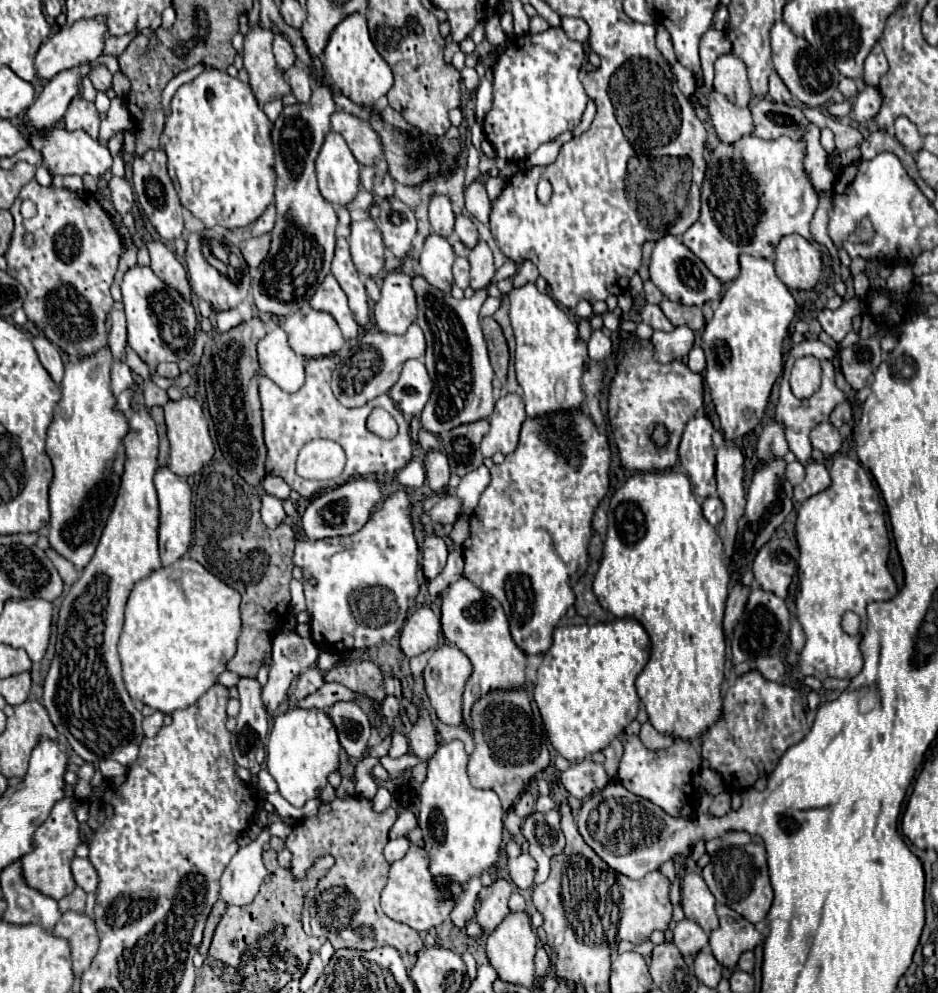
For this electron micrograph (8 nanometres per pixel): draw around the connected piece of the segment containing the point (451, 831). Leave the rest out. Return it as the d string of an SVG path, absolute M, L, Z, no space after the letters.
M460 740L444 742L428 760L428 774L420 788L418 826L422 828L424 850L430 860L430 874L434 884L442 890L442 900L450 898L446 886L450 882L468 884L470 878L492 872L502 846L502 816L500 800L490 790L478 790L466 776L468 754Z

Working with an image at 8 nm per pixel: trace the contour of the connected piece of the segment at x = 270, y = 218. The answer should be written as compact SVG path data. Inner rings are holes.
M274 206L266 208L266 212L250 226L250 236L262 236L270 232L272 226L274 226Z

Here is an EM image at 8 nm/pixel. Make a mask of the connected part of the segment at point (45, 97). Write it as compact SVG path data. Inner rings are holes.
M100 54L96 60L78 64L74 68L68 68L60 74L56 74L40 92L38 100L30 106L30 110L26 112L26 122L38 130L50 130L56 126L56 122L64 116L70 100L74 96L78 96L80 86L82 86L82 78L86 78L90 74L92 68L104 64L112 74L116 74L120 70L118 66L118 58L112 54Z

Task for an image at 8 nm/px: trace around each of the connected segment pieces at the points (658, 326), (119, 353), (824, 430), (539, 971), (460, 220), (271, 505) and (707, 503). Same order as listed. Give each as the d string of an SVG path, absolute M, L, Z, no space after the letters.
M646 304L646 306L642 308L642 312L640 312L640 318L642 318L648 326L652 326L654 330L662 330L662 332L672 332L672 330L674 330L672 322L664 316L664 312L660 310L660 306Z
M122 310L112 312L112 328L110 328L110 350L114 360L126 360L126 316Z
M822 422L818 424L812 432L810 432L810 440L812 446L818 448L822 454L832 456L834 452L838 452L842 446L842 436L838 432L838 428L830 422Z
M538 948L538 952L536 952L536 976L544 976L548 972L548 968L550 968L548 954L544 948Z
M456 216L454 232L458 234L458 238L462 240L462 244L464 244L468 250L472 250L472 248L478 244L478 240L480 240L476 226L474 226L472 220L466 218L466 216Z
M264 494L264 496L262 496L260 514L262 514L262 522L264 522L268 528L276 528L276 526L278 526L280 522L284 522L284 518L286 518L284 508L282 508L282 500L278 500L276 496L270 496L270 494Z
M718 496L706 498L706 500L702 502L702 512L704 512L704 518L706 518L712 526L716 526L716 524L724 518L724 506L722 506L722 502L720 502Z

